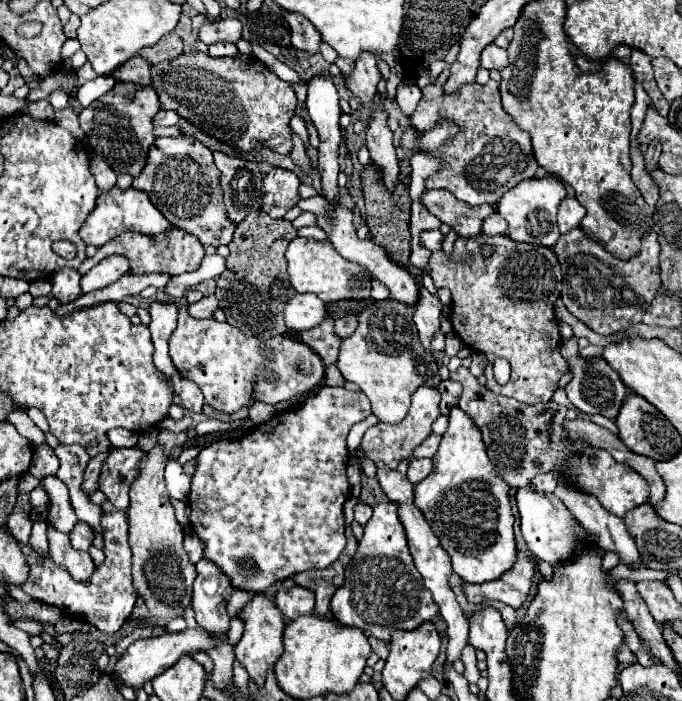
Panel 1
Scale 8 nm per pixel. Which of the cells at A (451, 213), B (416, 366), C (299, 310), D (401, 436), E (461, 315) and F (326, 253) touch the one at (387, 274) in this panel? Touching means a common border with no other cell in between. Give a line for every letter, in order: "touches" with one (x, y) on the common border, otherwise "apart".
A: apart
B: touches (400, 302)
C: apart
D: apart
E: apart
F: touches (347, 258)

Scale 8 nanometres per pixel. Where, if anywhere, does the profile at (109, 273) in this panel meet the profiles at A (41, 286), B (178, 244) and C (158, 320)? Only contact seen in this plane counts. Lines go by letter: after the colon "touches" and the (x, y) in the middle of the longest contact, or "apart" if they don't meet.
A: apart
B: touches (110, 256)
C: apart

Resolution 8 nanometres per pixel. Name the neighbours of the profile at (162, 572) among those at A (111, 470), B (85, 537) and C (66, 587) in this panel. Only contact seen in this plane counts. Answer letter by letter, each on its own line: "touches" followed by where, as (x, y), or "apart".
A: touches (132, 482)
B: apart
C: touches (131, 555)

